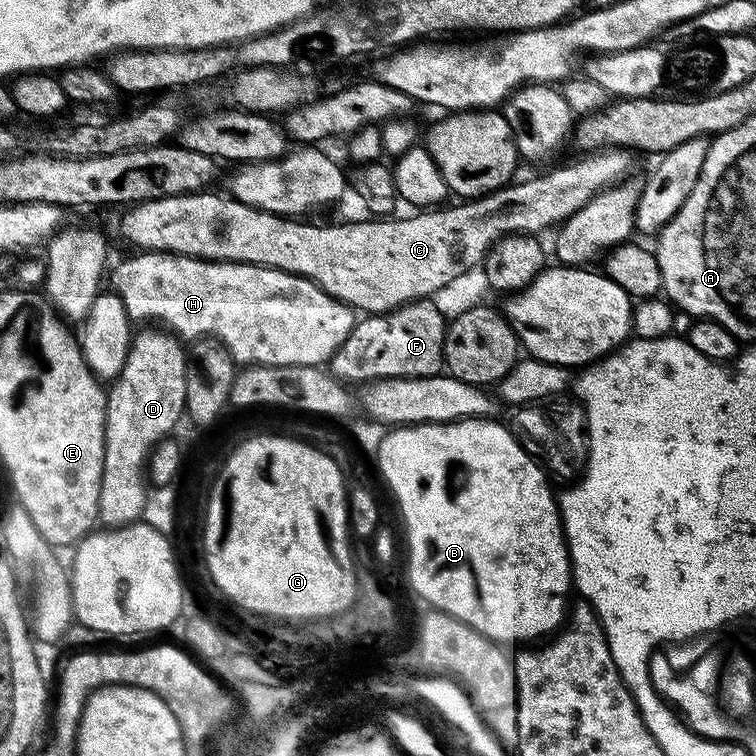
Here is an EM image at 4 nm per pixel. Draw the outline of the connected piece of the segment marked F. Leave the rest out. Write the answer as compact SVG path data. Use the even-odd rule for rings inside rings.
M416 302L381 319L381 336L368 344L360 356L360 376L367 382L391 382L397 378L439 377L446 364L443 314L428 302Z

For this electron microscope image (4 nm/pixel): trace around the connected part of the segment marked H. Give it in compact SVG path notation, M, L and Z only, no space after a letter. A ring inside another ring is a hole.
M144 250L139 253L139 260L128 260L125 264L120 264L113 274L112 280L116 283L116 292L120 295L119 302L133 321L157 320L160 324L165 324L169 328L169 333L175 334L181 341L200 340L203 336L213 336L216 340L221 340L223 347L230 353L232 360L244 364L269 364L272 370L287 370L291 368L303 368L305 366L324 366L324 363L334 355L352 336L352 331L356 328L357 313L342 301L335 300L317 287L311 281L290 273L279 272L276 268L264 268L263 271L256 266L229 266L224 262L209 262L203 258L193 258L183 254L172 255L164 250Z

